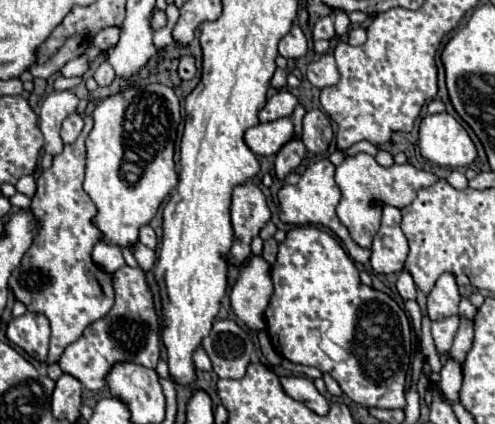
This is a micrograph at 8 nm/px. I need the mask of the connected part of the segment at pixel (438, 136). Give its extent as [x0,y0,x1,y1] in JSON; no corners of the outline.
[420,112,478,168]

